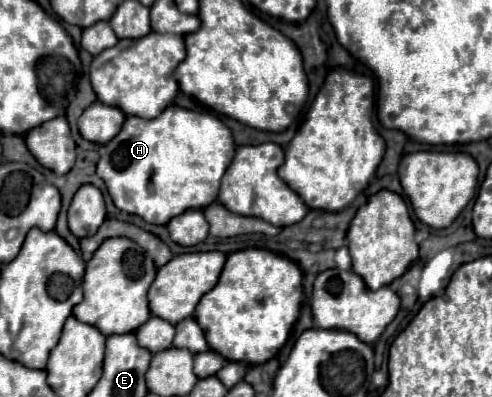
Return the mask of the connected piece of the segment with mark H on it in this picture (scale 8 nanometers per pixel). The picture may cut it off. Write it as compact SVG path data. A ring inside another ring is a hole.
M171 105L151 121L127 117L123 129L107 145L103 145L99 153L101 159L97 163L97 175L105 181L115 207L131 215L139 215L147 223L167 225L179 213L187 209L205 209L217 199L219 181L235 155L235 143L231 131L217 115Z

